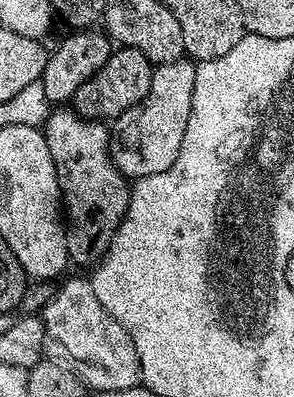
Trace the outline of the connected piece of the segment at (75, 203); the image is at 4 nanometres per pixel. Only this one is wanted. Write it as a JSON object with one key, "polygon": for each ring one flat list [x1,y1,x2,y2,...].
{"polygon":[[59,107,48,112,41,130,47,140,56,175,59,176,70,264,94,267,103,260,104,253,115,238,115,232,123,222,131,198,131,185,113,163,111,138,106,124,86,121,74,108]]}

